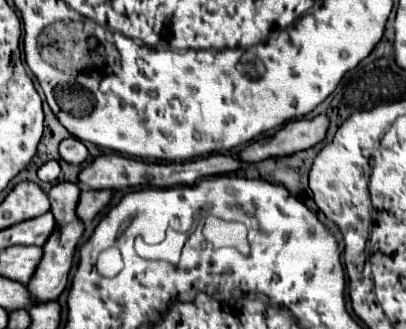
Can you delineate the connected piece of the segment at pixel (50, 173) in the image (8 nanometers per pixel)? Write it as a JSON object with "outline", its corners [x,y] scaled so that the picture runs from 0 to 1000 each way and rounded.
{"outline":[[[138,483],[113,489],[113,495],[94,514],[94,538],[99,538],[103,550],[138,550],[143,532],[148,532],[148,495],[143,495]]]}

